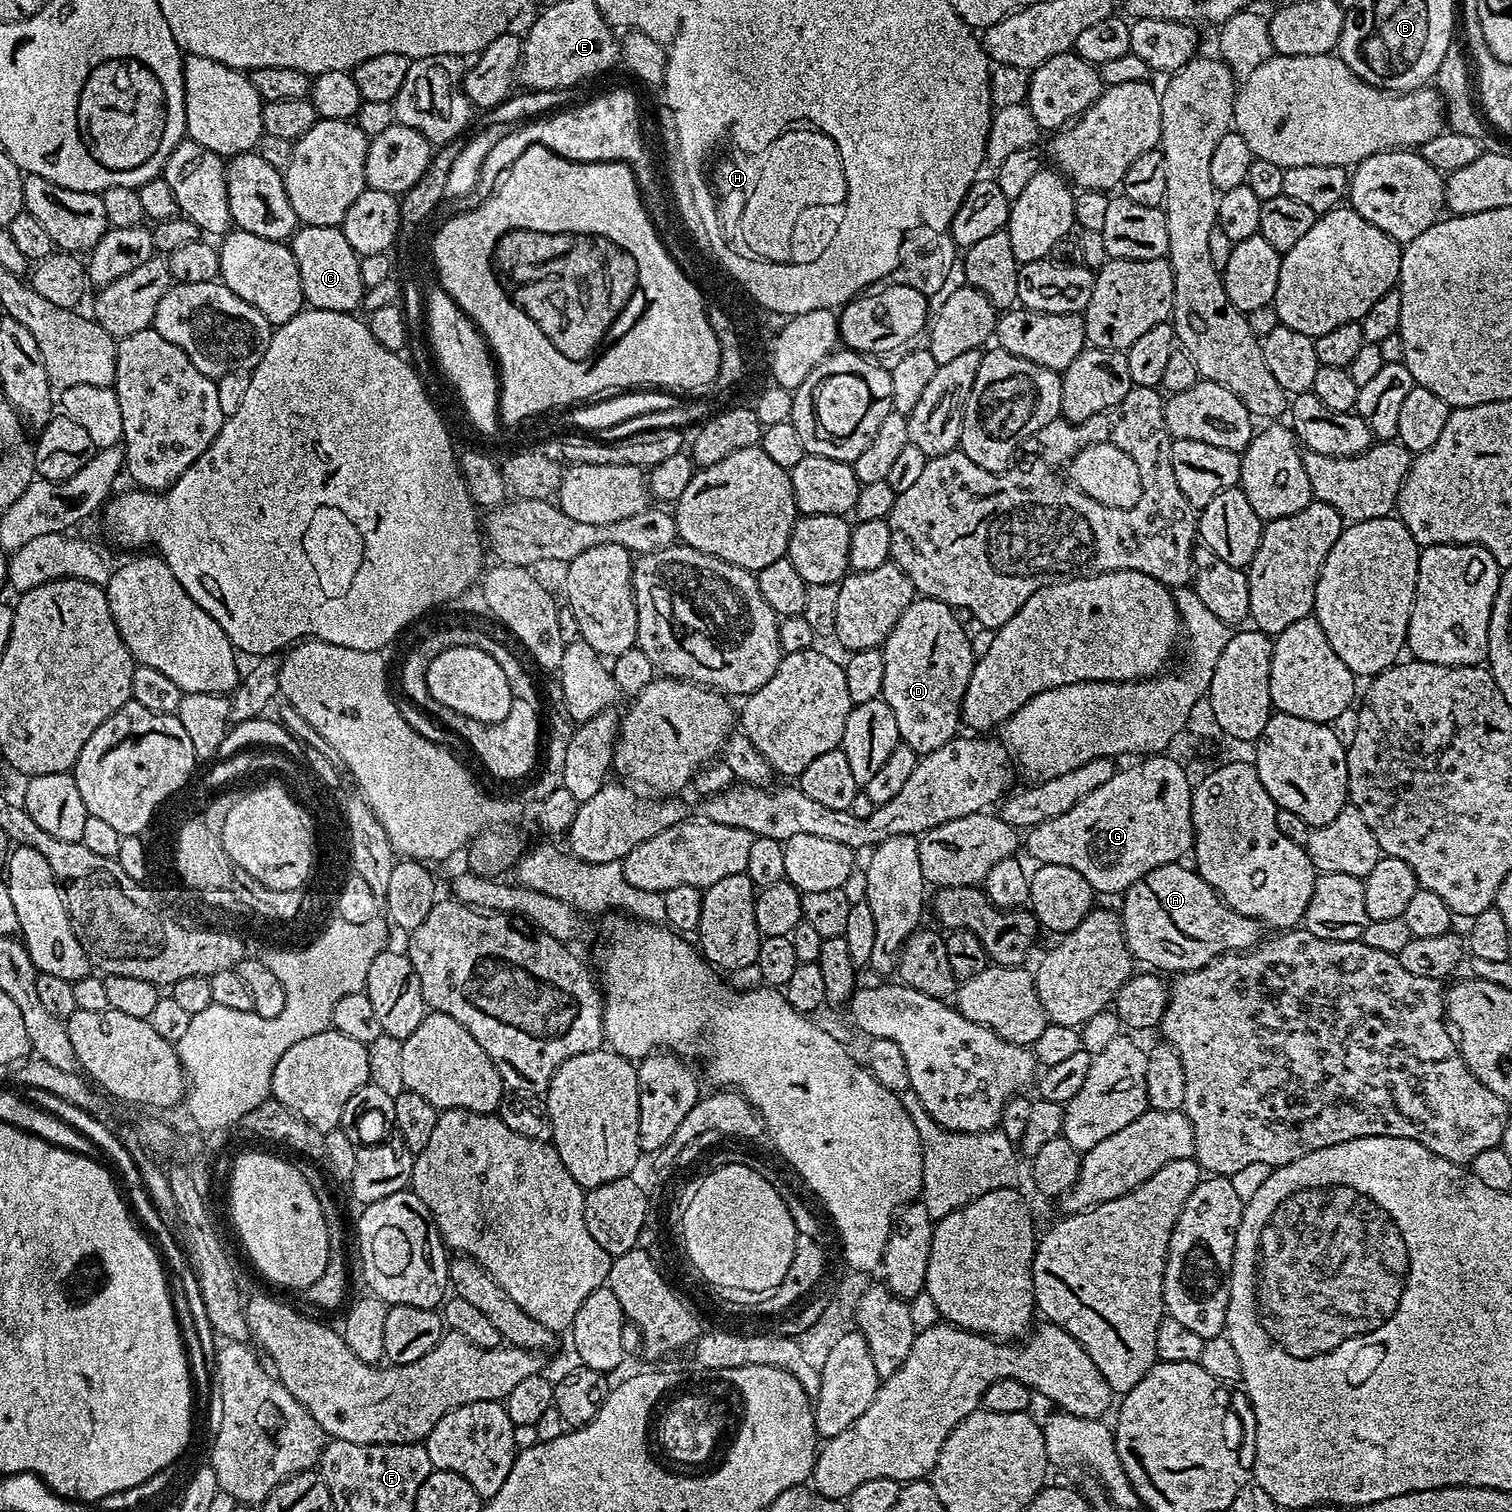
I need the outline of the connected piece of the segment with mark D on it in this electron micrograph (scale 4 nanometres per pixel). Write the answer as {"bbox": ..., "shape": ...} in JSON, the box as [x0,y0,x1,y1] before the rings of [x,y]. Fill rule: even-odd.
{"bbox":[882,599,974,756],"shape":[[[913,599],[885,638],[882,699],[894,710],[901,744],[920,756],[946,746],[961,727],[960,704],[970,682],[974,652],[957,613],[940,600]]]}

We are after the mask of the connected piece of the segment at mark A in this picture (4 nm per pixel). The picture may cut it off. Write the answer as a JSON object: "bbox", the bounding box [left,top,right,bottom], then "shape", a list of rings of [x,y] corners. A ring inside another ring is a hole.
{"bbox":[1118,863,1262,973],"shape":[[[1183,863],[1167,864],[1150,870],[1138,882],[1134,882],[1122,894],[1124,900],[1118,907],[1120,925],[1124,928],[1124,937],[1133,961],[1142,963],[1157,973],[1193,972],[1206,966],[1214,958],[1225,956],[1228,952],[1247,952],[1259,945],[1262,940],[1261,925],[1255,920],[1238,914],[1223,900],[1216,891],[1196,873],[1195,867],[1183,868]]]}

